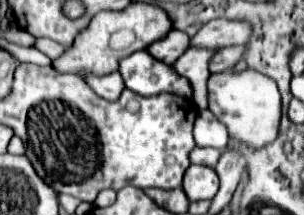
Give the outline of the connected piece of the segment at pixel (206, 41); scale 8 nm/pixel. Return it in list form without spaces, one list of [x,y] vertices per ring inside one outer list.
[[[216,18],[204,24],[196,36],[192,36],[190,46],[226,48],[234,44],[246,44],[250,34],[252,34],[252,24],[246,20]]]

